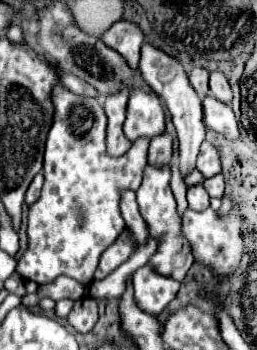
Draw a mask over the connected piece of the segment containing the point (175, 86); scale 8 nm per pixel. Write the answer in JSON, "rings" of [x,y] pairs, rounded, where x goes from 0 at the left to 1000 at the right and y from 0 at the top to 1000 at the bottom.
{"rings":[[[564,123],[549,134],[549,180],[541,180],[541,203],[564,226],[564,237],[619,271],[642,283],[658,323],[673,329],[673,351],[689,369],[689,391],[696,391],[696,489],[712,500],[712,511],[759,483],[759,460],[774,443],[774,414],[798,397],[798,357],[790,357],[790,306],[782,306],[782,277],[759,266],[759,254],[743,254],[735,220],[712,203],[704,180],[634,151],[626,140]]]}

